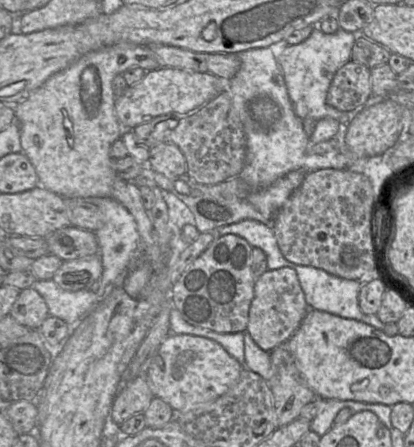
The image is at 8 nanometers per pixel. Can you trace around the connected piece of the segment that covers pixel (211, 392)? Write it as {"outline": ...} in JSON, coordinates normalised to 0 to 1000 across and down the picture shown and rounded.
{"outline":[[[411,747],[365,801],[357,859],[374,888],[389,890],[415,911],[425,933],[428,924],[476,915],[543,881],[577,850],[589,821],[589,812],[580,812],[512,758],[457,747]]]}

